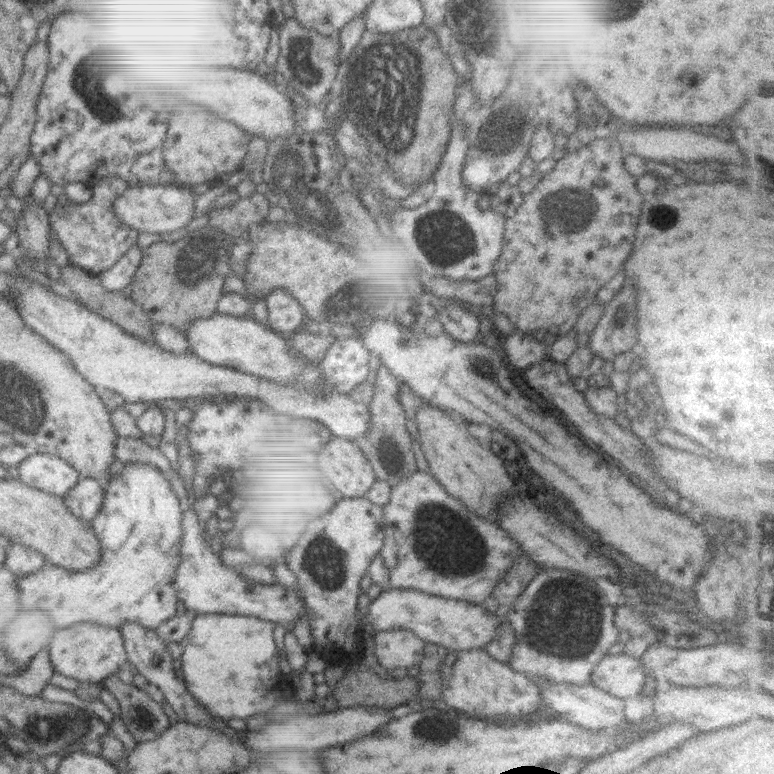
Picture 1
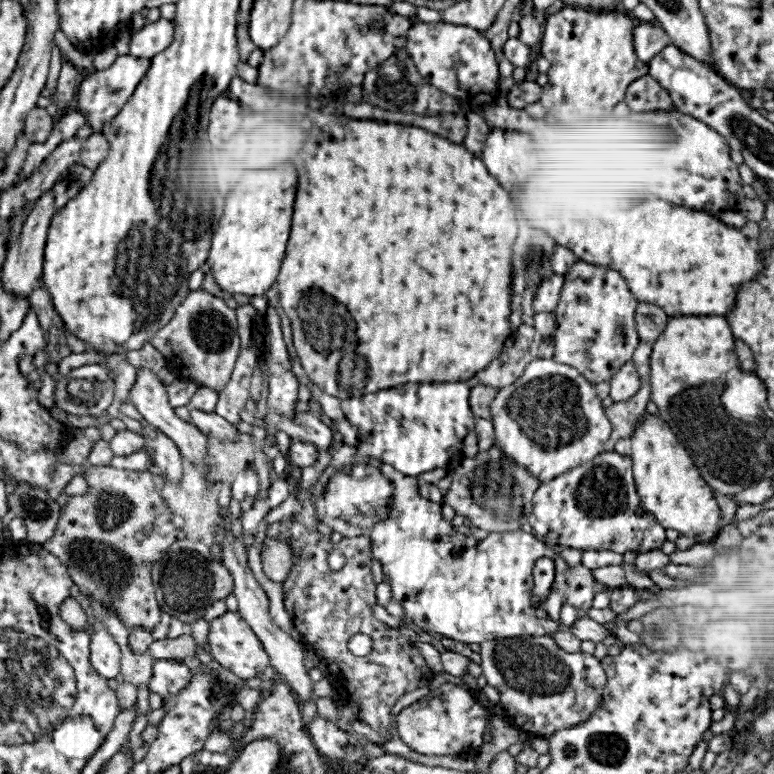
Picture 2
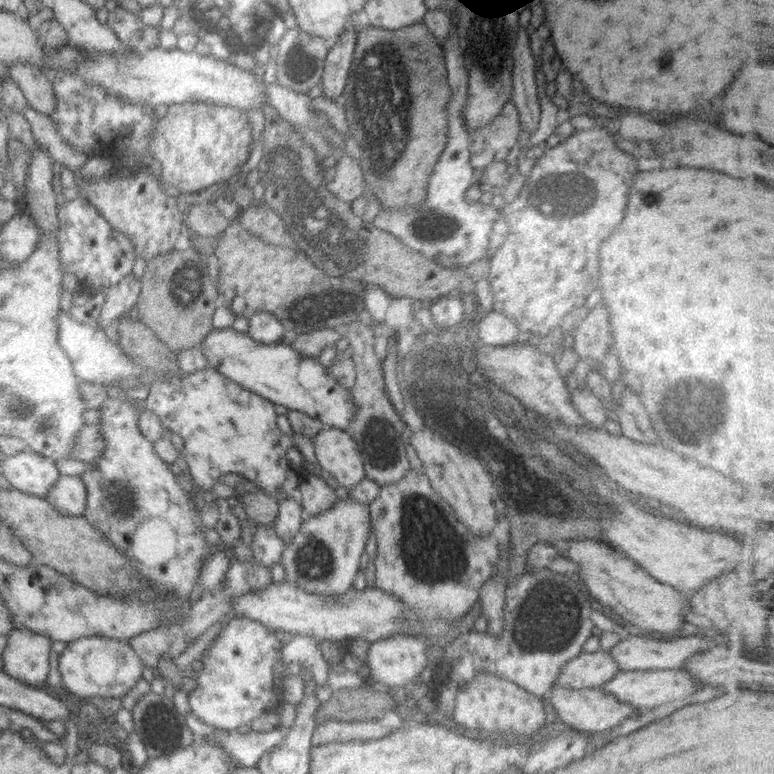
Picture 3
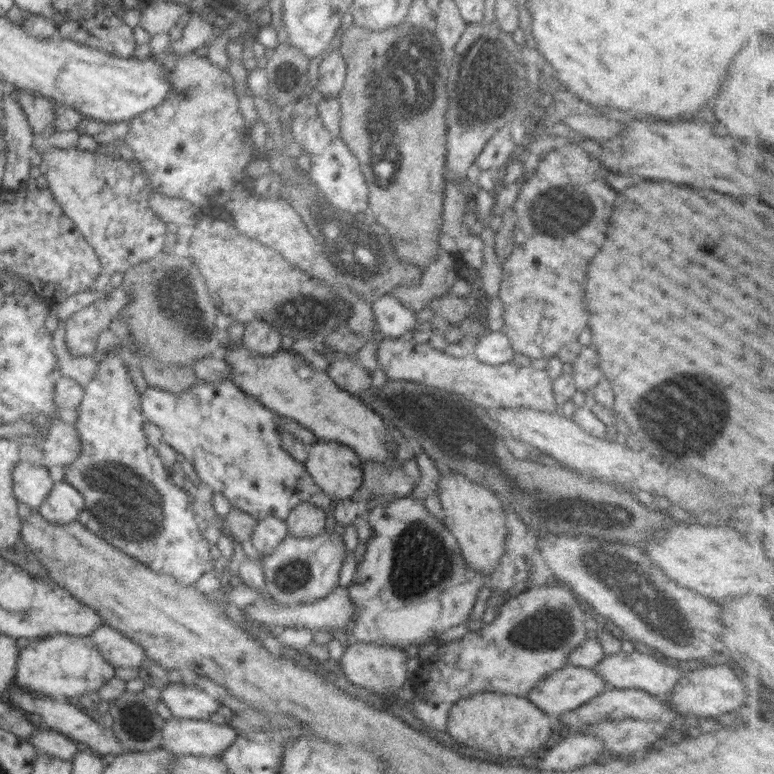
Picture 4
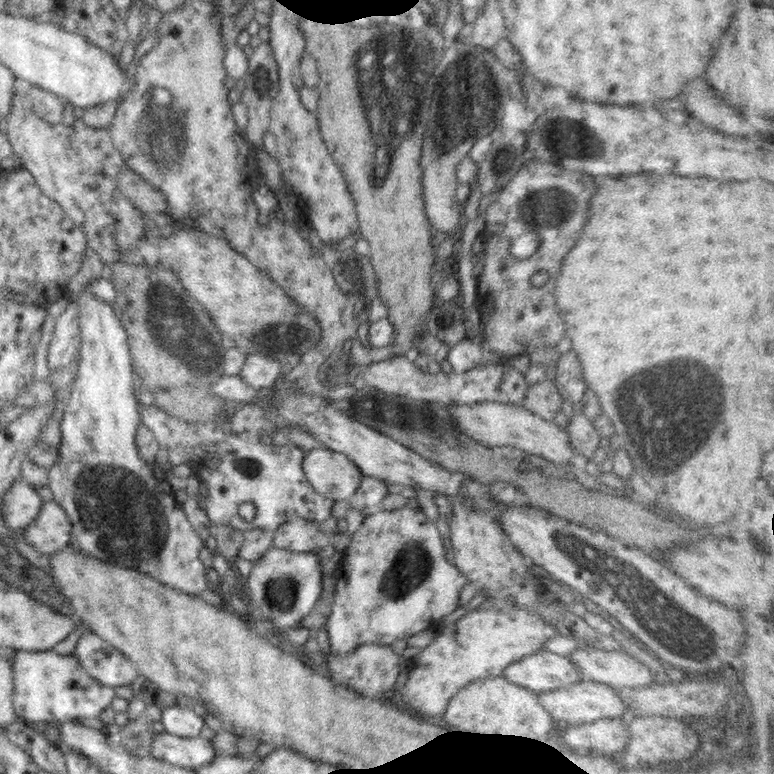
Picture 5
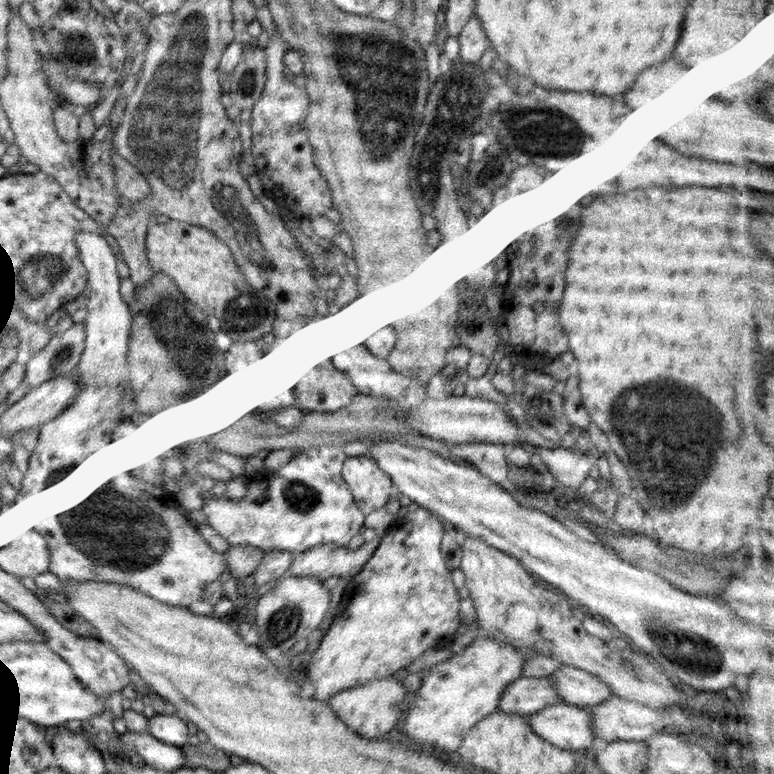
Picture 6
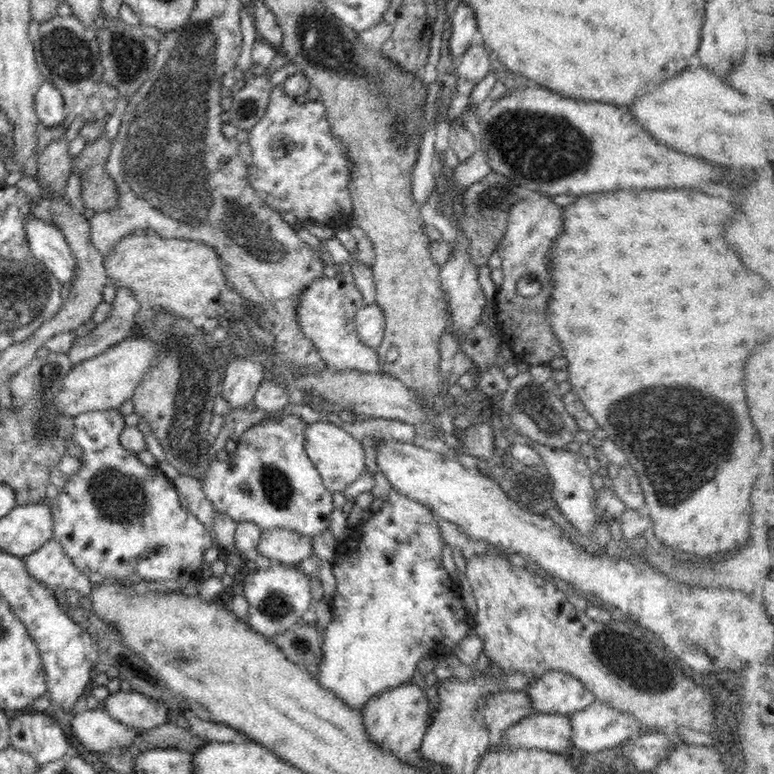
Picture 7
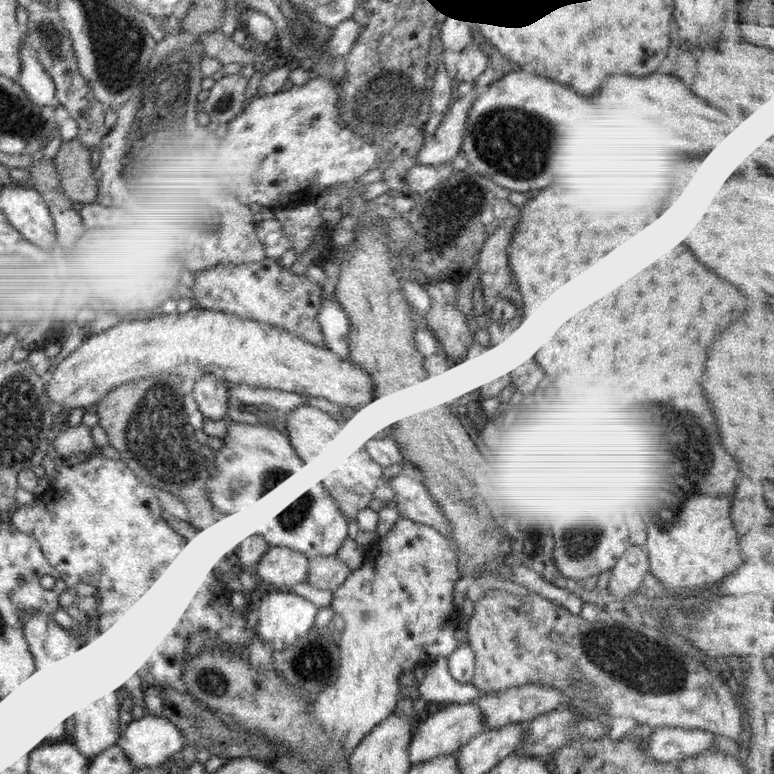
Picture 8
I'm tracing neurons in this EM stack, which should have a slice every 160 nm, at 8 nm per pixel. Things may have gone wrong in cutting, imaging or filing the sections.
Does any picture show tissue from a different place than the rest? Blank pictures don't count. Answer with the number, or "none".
2

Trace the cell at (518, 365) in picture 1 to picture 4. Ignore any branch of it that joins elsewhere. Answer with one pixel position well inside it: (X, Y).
(494, 349)

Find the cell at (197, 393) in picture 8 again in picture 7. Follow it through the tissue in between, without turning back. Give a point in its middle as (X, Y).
(245, 376)

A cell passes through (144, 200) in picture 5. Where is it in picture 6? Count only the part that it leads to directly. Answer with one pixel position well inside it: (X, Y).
(131, 184)

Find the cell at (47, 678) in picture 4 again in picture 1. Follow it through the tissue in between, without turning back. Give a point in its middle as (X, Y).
(88, 652)

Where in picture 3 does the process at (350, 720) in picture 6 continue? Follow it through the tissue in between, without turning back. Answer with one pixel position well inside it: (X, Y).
(396, 662)

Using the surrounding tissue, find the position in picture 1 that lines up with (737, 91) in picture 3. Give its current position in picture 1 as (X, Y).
(740, 102)

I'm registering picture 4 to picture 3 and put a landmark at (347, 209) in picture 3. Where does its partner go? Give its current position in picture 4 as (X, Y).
(357, 211)

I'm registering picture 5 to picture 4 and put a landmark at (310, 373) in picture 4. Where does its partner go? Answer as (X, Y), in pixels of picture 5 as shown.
(313, 388)

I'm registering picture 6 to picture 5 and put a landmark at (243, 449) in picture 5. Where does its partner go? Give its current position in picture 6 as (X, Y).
(282, 464)

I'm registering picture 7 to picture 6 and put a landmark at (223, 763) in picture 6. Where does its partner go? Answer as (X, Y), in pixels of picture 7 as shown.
(233, 742)

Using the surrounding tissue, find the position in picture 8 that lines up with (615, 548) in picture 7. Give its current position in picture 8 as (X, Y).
(616, 561)

